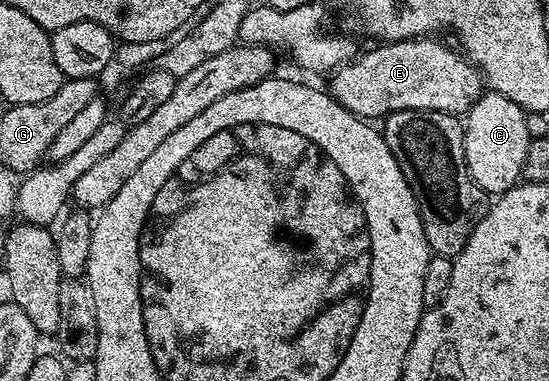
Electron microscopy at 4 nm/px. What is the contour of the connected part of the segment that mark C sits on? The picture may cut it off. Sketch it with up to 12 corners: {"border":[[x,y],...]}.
{"border":[[494,92],[466,111],[463,160],[488,196],[520,181],[525,111]]}

